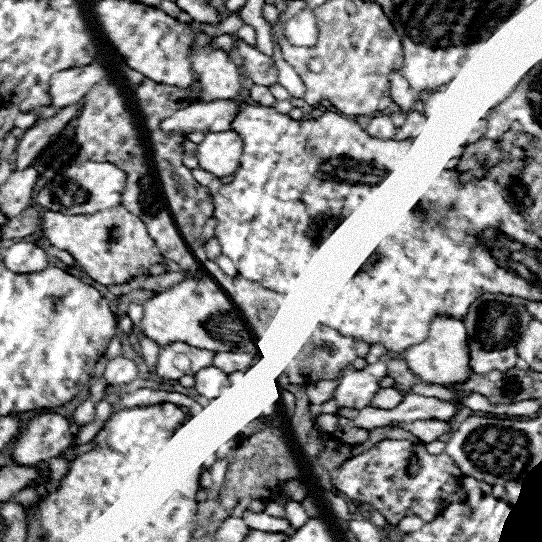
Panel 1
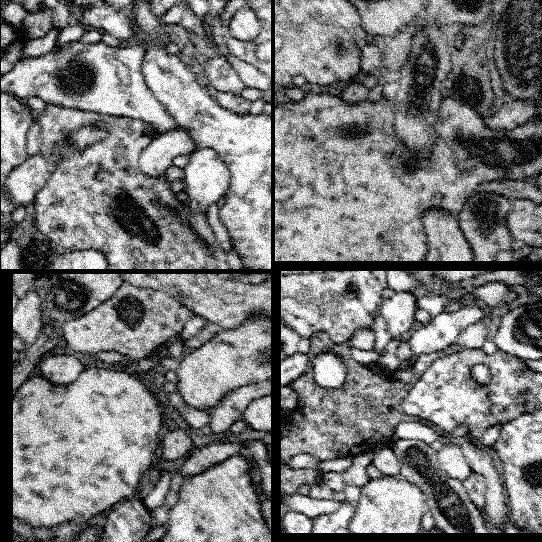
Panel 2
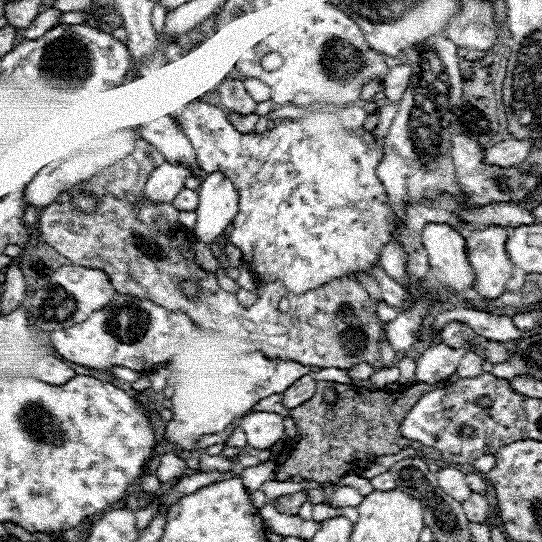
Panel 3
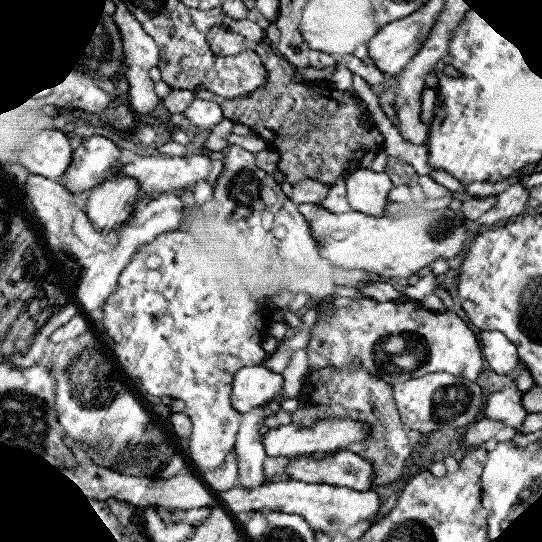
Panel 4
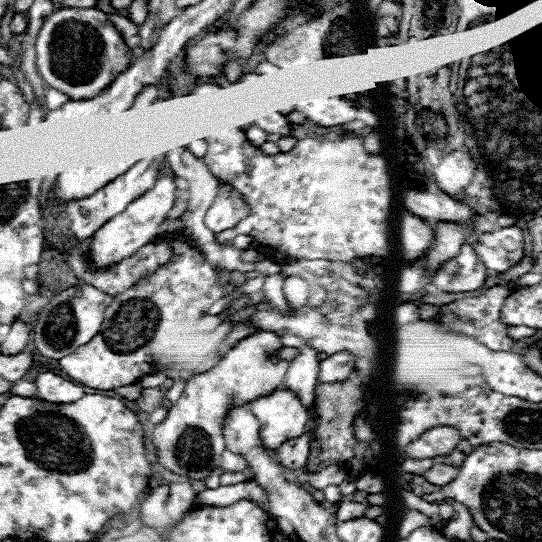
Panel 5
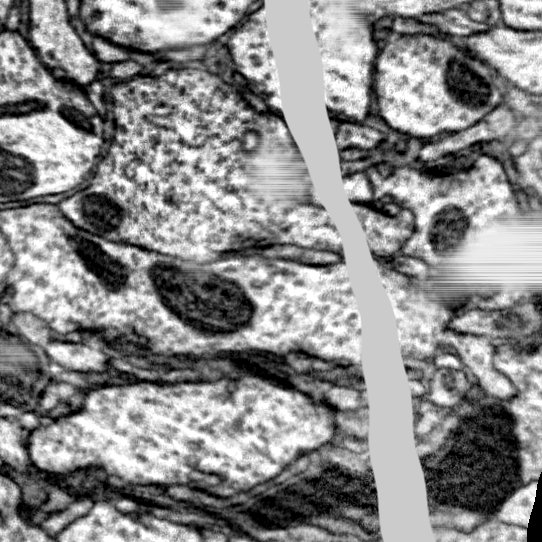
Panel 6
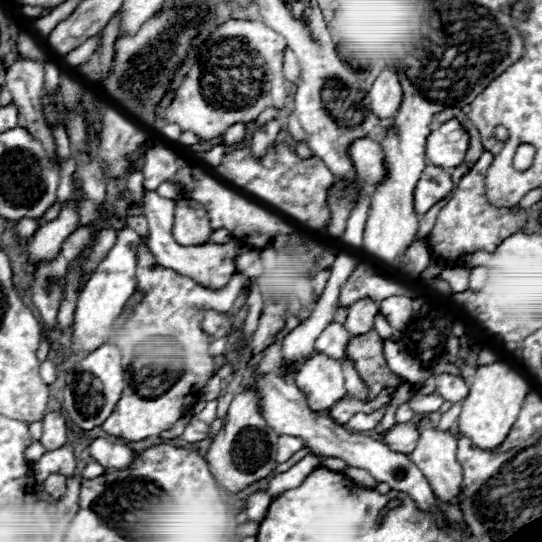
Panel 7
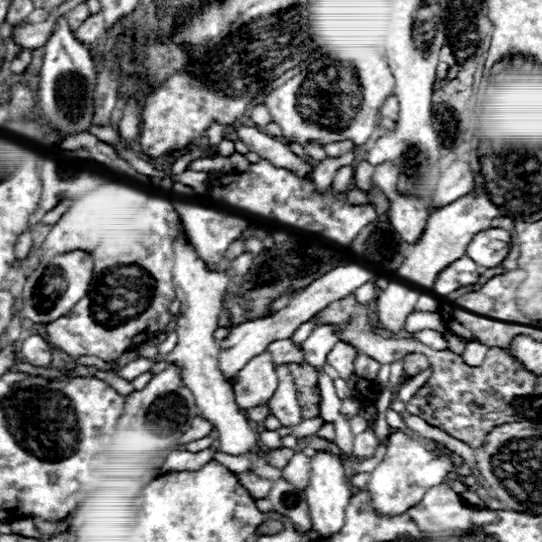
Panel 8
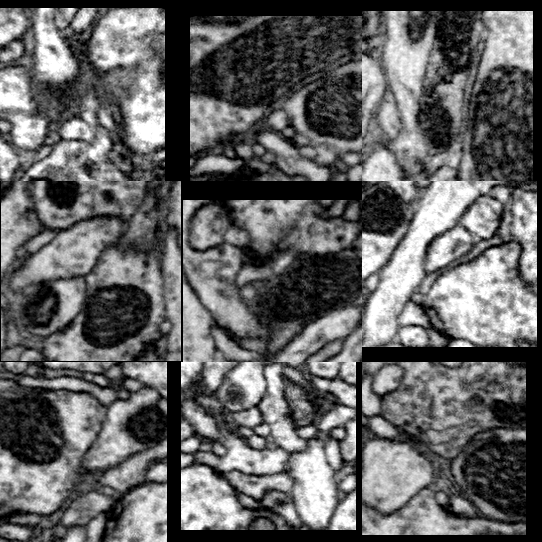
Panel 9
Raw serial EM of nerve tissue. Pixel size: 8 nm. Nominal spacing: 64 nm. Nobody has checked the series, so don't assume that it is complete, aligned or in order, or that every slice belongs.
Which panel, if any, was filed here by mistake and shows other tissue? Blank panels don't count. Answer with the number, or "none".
6

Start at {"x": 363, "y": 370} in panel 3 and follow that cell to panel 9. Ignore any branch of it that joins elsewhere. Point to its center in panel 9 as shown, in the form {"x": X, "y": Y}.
{"x": 326, "y": 366}

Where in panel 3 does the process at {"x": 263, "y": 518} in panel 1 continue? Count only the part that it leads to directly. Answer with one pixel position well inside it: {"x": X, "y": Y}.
{"x": 286, "y": 526}

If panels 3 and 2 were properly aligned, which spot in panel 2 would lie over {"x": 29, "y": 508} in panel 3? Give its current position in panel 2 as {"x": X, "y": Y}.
{"x": 40, "y": 508}

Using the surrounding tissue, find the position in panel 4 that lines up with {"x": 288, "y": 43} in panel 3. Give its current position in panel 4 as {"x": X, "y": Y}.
{"x": 122, "y": 430}

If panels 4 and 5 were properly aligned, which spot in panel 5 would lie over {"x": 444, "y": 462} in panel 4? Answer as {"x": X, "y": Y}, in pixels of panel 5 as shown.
{"x": 27, "y": 279}

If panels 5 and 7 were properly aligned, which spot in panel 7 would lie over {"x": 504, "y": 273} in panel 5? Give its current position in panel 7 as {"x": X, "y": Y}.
{"x": 467, "y": 163}

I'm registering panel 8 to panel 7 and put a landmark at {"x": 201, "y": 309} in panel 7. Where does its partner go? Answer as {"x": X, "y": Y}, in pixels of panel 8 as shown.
{"x": 186, "y": 261}

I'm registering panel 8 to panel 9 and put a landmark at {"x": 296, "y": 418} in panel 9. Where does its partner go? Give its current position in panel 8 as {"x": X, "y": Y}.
{"x": 307, "y": 413}

